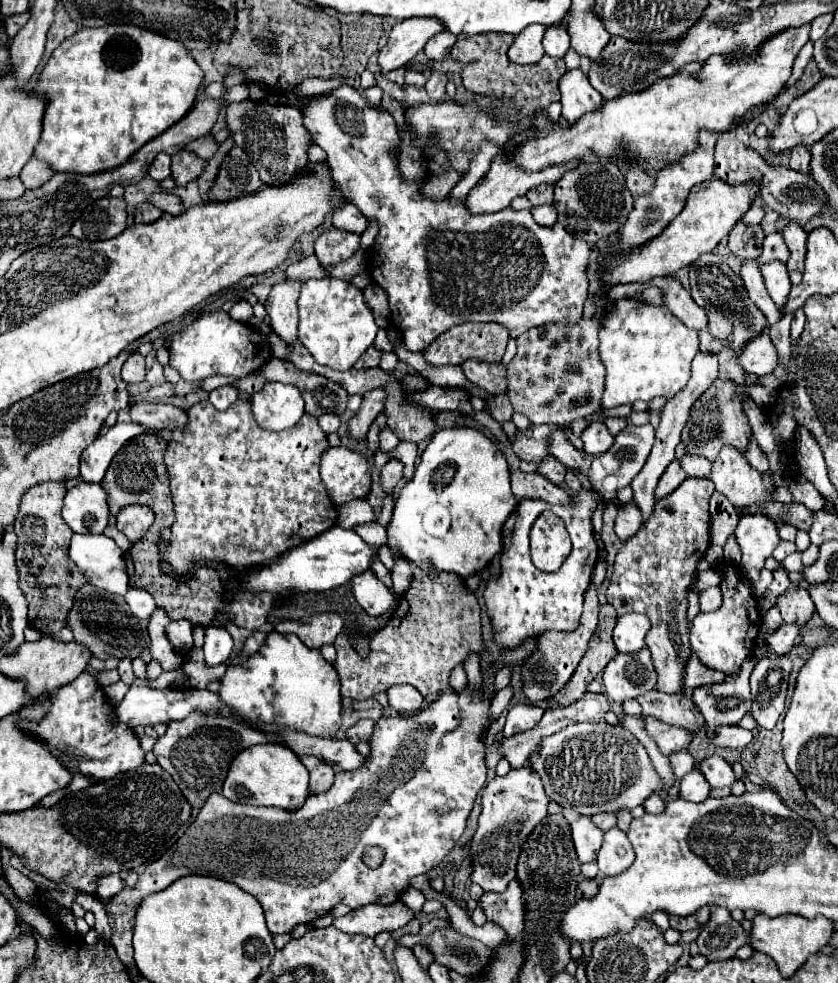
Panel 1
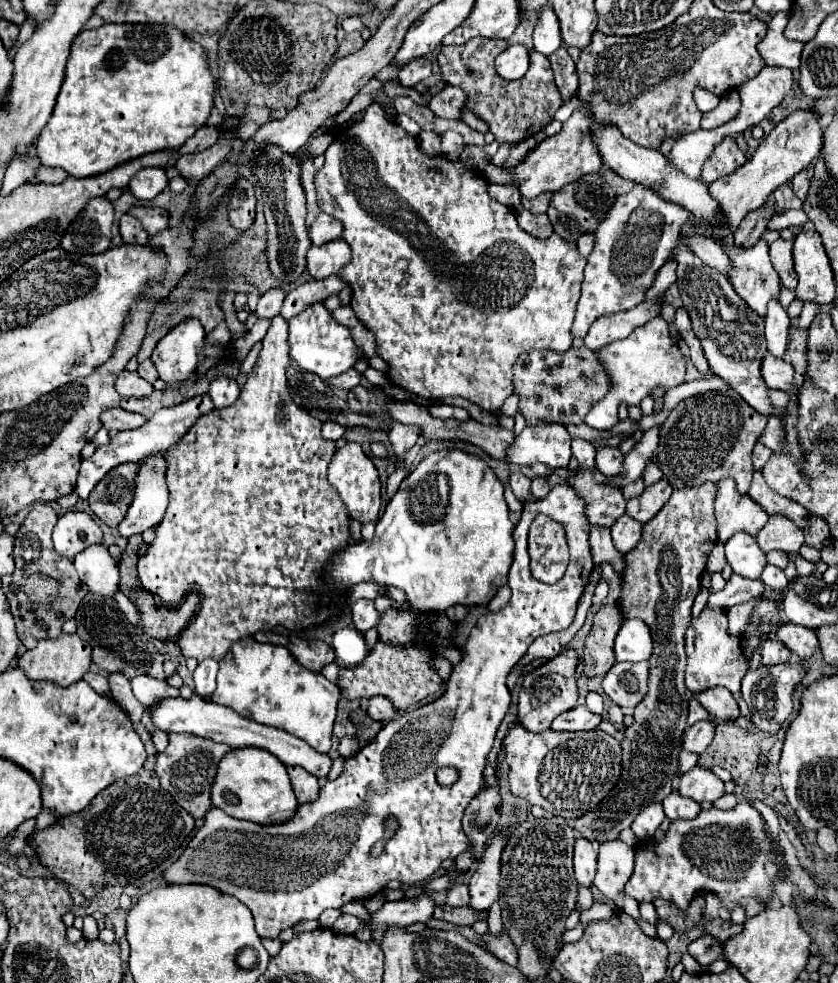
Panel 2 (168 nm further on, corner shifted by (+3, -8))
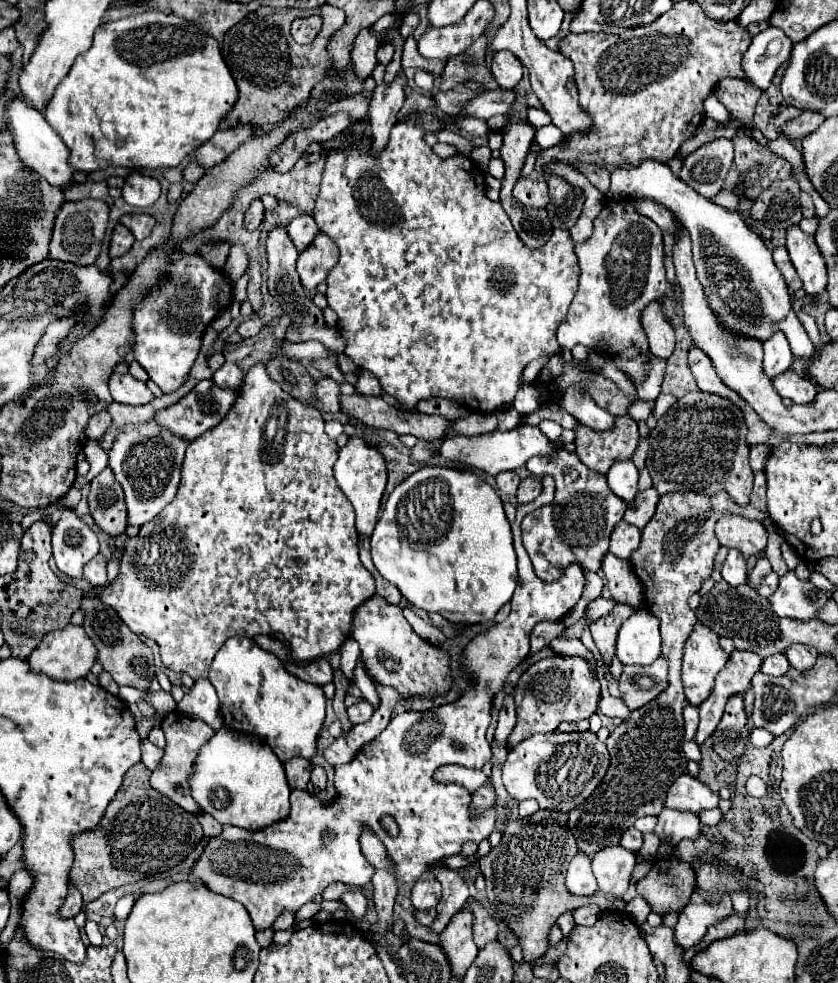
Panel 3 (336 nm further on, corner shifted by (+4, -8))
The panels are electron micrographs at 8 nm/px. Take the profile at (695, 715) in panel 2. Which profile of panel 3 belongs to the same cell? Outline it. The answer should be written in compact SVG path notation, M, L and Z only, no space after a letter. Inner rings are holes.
M686 705L684 707L684 729L686 729L686 739L694 739L696 735L696 727L698 727L698 707L694 705Z

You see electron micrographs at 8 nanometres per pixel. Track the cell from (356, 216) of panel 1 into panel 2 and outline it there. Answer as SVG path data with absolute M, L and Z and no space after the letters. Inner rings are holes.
M319 213L309 227L309 239L313 245L323 245L323 243L329 243L331 239L339 239L341 229L343 227L339 227L339 223L335 223L335 219L331 219L331 215Z

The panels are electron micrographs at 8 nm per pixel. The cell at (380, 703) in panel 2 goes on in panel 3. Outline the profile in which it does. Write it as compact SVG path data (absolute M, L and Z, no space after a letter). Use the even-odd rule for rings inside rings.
M362 699L360 703L348 707L348 717L350 717L350 721L352 721L354 725L368 721L368 719L372 717L372 713L374 713L374 707L372 707L366 699Z

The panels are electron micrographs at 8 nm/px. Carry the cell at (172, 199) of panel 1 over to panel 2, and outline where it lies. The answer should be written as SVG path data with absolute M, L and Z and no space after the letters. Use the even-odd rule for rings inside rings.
M133 207L133 209L129 209L129 213L141 221L143 229L149 235L157 235L159 231L169 227L169 215L167 215L165 209L159 209L159 207Z

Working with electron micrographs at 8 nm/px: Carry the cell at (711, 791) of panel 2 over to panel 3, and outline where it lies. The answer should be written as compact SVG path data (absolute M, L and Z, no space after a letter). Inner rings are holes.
M690 773L680 775L678 781L670 787L666 795L666 807L680 809L680 811L702 811L702 809L714 809L718 807L720 795L712 791L706 783L698 781Z

